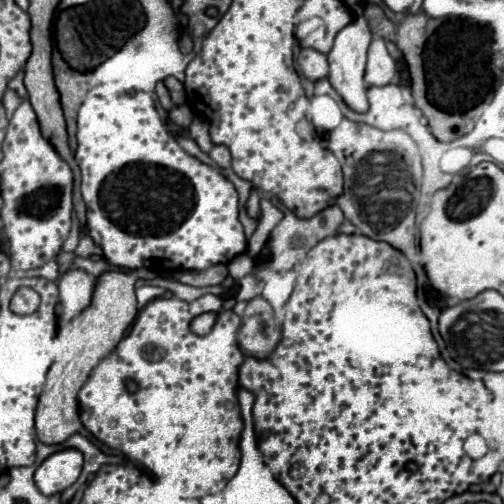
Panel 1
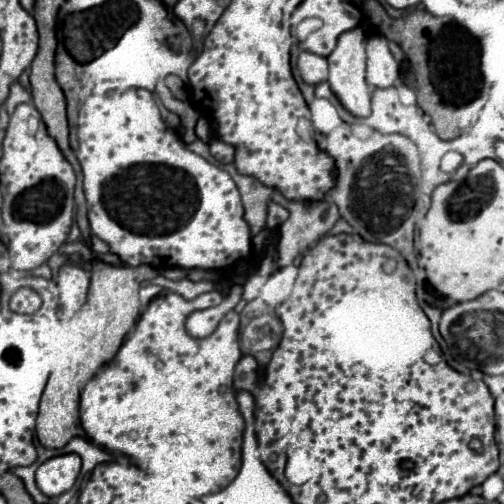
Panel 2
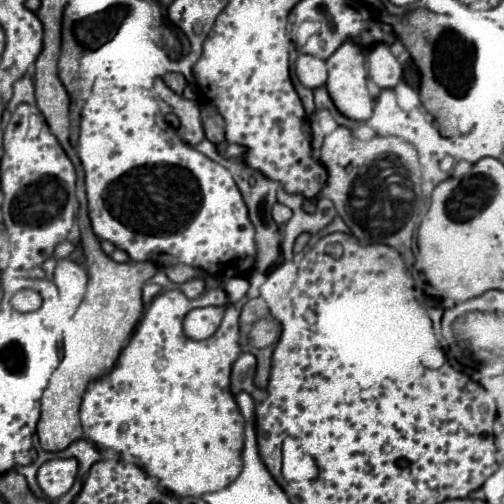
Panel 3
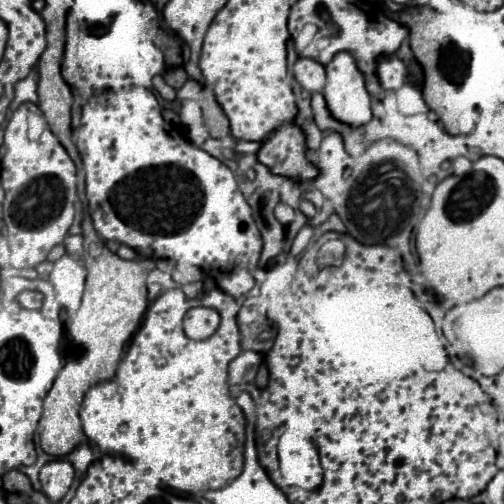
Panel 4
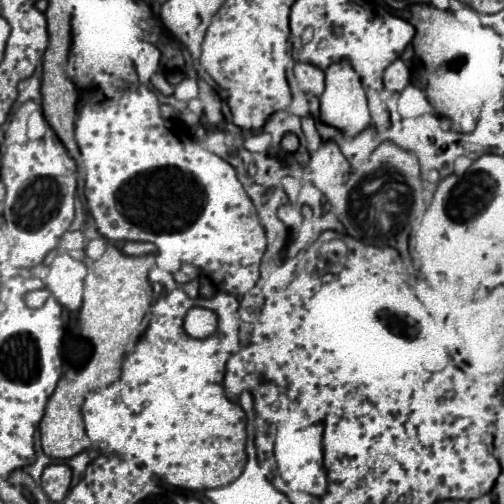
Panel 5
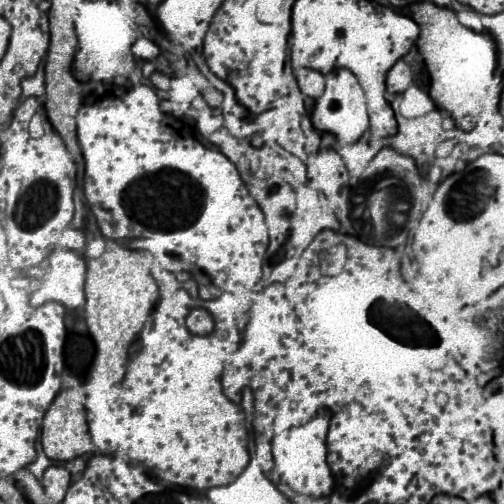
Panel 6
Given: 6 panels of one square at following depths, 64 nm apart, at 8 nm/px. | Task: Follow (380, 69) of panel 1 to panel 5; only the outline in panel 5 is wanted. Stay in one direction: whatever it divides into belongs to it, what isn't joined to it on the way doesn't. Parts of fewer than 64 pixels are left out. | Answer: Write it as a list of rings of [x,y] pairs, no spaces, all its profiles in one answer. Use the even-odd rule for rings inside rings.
[[[402,60],[392,62],[384,72],[384,88],[390,92],[400,92],[410,84],[410,70]]]

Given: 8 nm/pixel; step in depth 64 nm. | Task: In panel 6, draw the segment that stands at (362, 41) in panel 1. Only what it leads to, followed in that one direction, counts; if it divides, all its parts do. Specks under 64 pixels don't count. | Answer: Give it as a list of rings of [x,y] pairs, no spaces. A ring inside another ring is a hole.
[[[340,68],[340,70],[326,74],[326,90],[316,100],[316,106],[314,106],[310,118],[312,118],[312,126],[318,132],[334,134],[336,140],[342,144],[358,142],[364,136],[364,132],[368,130],[368,112],[366,112],[364,92],[362,92],[356,76],[350,70]]]

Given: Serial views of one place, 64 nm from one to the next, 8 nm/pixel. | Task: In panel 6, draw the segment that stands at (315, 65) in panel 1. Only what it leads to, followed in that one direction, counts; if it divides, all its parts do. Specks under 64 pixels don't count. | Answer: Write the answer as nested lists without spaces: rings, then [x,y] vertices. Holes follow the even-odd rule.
[[[302,68],[296,72],[296,82],[298,82],[298,88],[304,96],[310,96],[310,98],[320,98],[322,92],[324,92],[324,76],[316,70],[308,70],[308,68]]]

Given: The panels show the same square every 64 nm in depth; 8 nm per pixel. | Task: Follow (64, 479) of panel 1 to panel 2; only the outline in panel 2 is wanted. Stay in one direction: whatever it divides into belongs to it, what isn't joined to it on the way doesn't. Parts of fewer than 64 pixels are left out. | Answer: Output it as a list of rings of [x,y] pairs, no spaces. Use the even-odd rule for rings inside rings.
[[[76,454],[54,456],[36,470],[36,484],[48,498],[56,498],[74,486],[80,466],[82,460]]]

